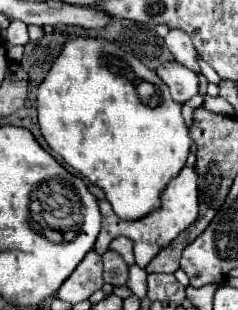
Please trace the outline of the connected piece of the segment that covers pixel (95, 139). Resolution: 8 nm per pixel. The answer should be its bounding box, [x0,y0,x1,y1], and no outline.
[36,36,192,220]

